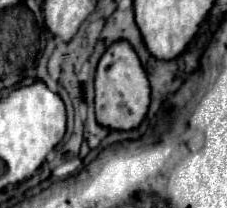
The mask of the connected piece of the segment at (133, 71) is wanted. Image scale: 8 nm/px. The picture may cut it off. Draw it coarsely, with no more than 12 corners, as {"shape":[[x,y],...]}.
{"shape":[[129,41],[103,53],[95,117],[109,129],[141,125],[149,79]]}

